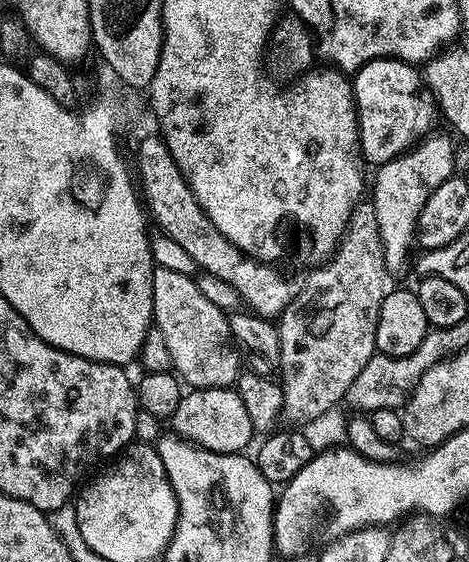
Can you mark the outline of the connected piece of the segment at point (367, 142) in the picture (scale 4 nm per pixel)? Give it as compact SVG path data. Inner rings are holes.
M379 59L370 61L367 65L357 70L352 77L352 96L356 106L358 119L358 139L360 142L360 153L363 158L371 161L374 167L383 165L385 161L391 161L409 150L423 135L429 134L430 120L436 117L436 109L433 104L426 102L422 94L424 81L418 78L418 73L413 64L397 59Z

